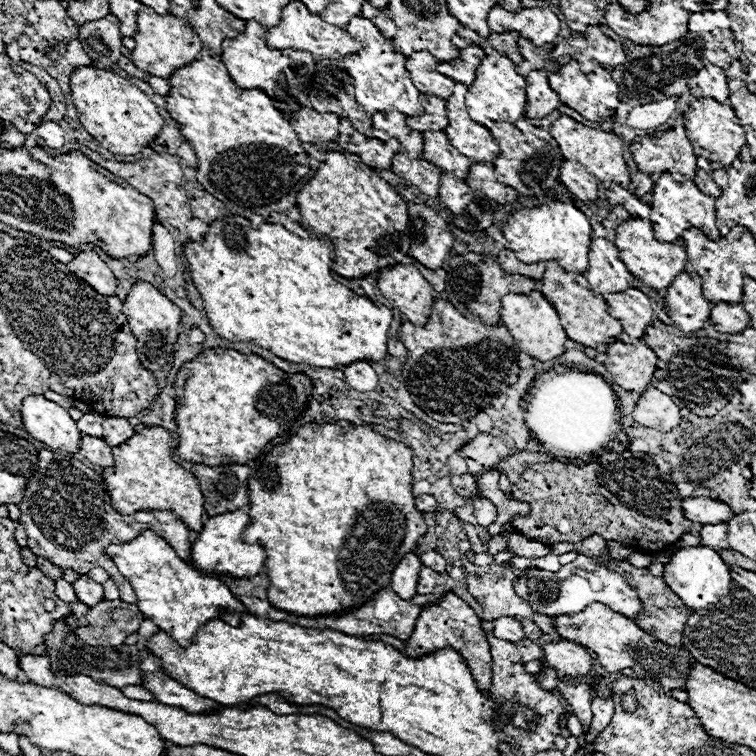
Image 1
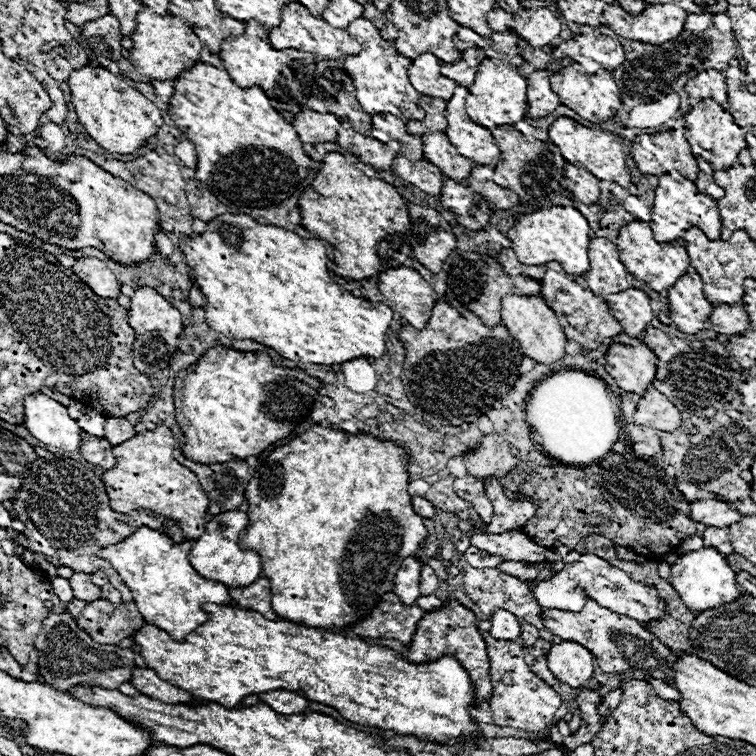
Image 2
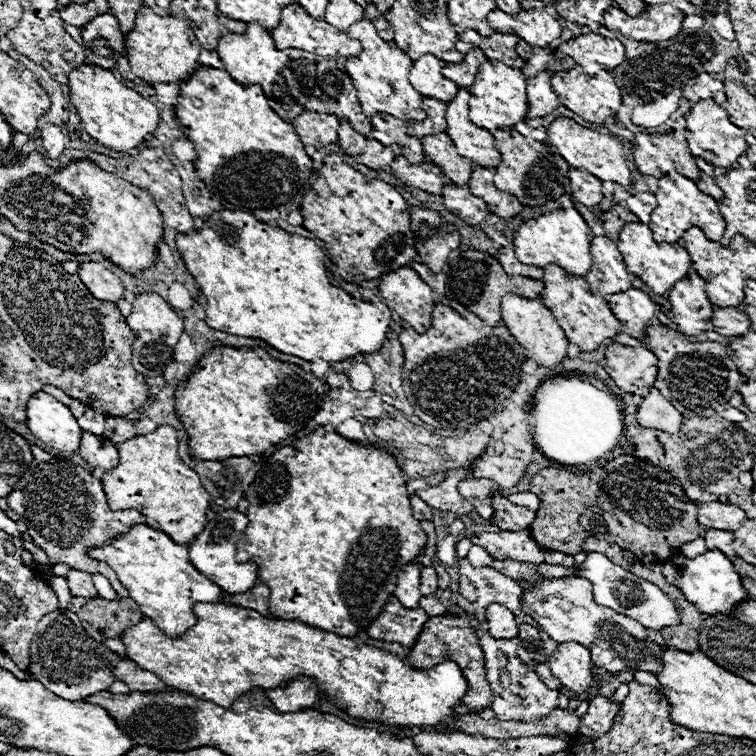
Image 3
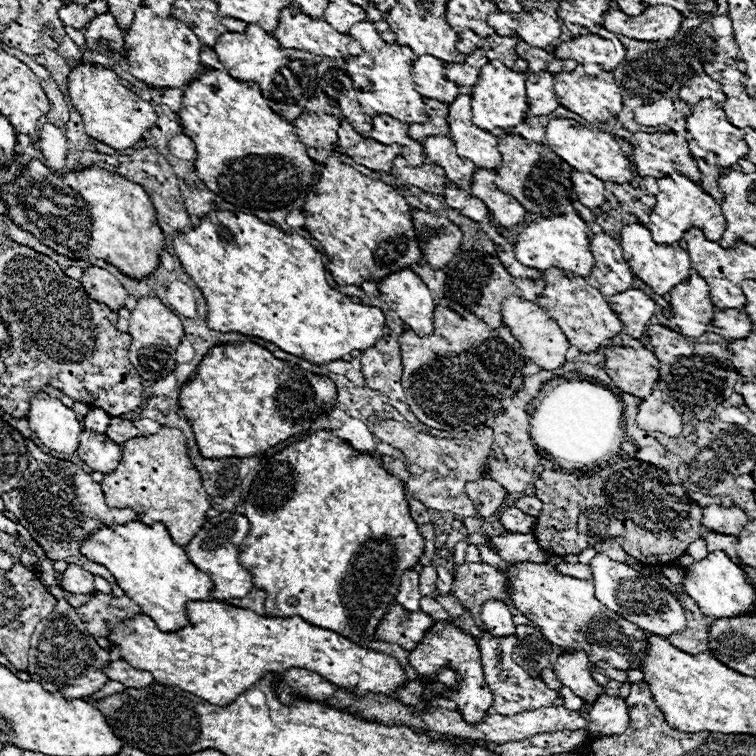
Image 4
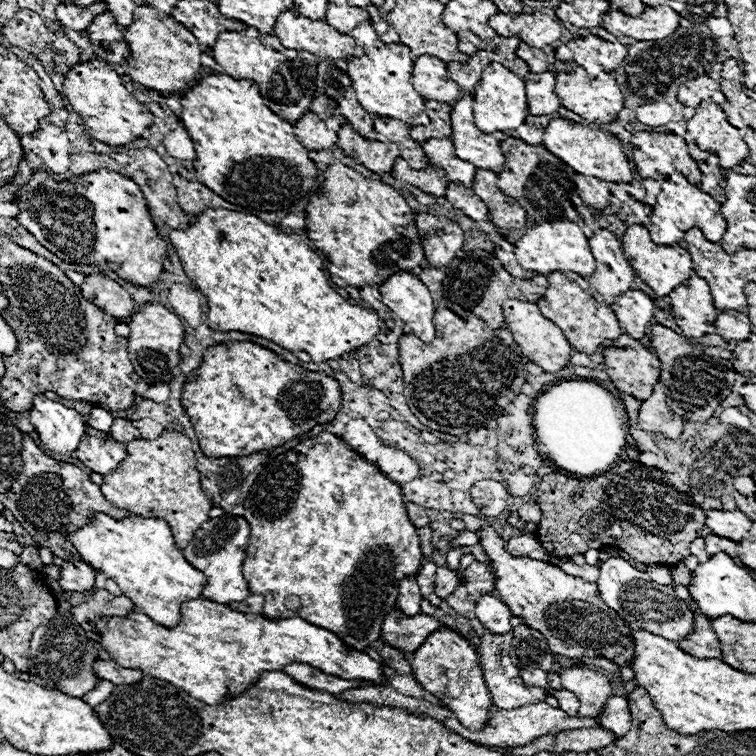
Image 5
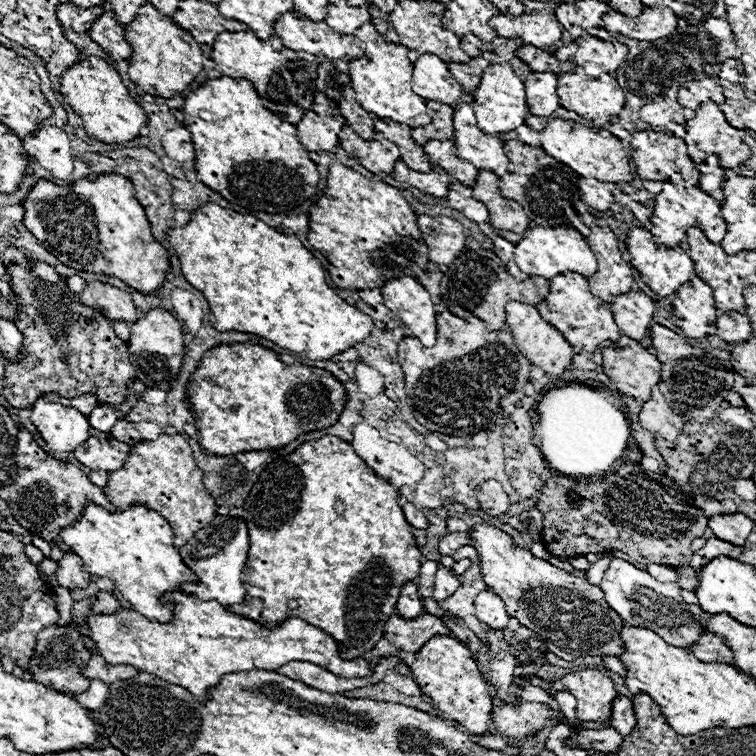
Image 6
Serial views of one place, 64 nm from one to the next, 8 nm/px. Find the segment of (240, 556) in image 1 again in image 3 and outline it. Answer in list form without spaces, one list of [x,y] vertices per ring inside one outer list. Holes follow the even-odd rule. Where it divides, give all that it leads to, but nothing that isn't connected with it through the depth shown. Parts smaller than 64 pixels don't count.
[[[224,510],[224,512],[216,514],[216,518],[208,520],[204,530],[194,538],[192,544],[188,544],[188,558],[194,564],[194,568],[198,572],[202,572],[204,576],[208,576],[212,582],[216,582],[216,586],[222,590],[222,594],[244,594],[256,586],[256,580],[258,580],[256,564],[234,562],[236,542],[240,540],[246,526],[248,526],[246,514],[236,512],[236,510]]]

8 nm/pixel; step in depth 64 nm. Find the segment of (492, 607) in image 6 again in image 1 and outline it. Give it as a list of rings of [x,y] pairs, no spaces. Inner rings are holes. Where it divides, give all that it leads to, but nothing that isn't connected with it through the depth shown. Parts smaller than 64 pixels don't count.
[[[500,616],[492,624],[494,624],[492,632],[500,640],[514,640],[514,642],[524,640],[524,630],[522,630],[522,626],[520,626],[520,622],[516,618],[512,618],[512,616]]]

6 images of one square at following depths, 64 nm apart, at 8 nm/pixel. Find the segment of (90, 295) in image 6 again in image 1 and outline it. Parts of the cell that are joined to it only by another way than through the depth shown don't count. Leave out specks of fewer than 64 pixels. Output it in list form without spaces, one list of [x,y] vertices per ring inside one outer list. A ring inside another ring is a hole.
[[[80,252],[72,262],[68,262],[70,272],[86,280],[98,294],[114,296],[116,292],[116,278],[112,270],[96,256],[96,252]]]

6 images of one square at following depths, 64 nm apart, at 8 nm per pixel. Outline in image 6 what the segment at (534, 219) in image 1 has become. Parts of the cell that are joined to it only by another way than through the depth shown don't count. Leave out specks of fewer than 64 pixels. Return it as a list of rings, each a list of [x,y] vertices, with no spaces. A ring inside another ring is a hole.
[[[530,228],[524,232],[524,238],[516,242],[516,266],[528,276],[542,276],[546,280],[556,274],[576,272],[590,278],[598,270],[598,262],[586,238],[574,228]]]

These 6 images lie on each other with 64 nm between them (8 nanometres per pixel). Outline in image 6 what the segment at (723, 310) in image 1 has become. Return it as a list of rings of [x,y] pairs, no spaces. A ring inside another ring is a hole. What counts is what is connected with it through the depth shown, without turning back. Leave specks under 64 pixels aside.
[[[728,312],[724,316],[718,316],[716,320],[716,336],[726,340],[728,344],[738,344],[742,340],[748,340],[752,336],[752,326],[748,316],[738,312]]]

